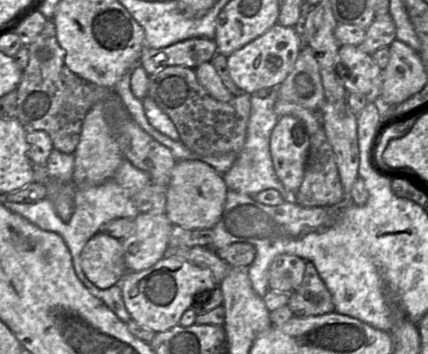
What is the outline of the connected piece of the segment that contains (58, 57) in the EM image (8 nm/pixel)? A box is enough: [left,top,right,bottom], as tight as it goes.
[17,19,92,154]

